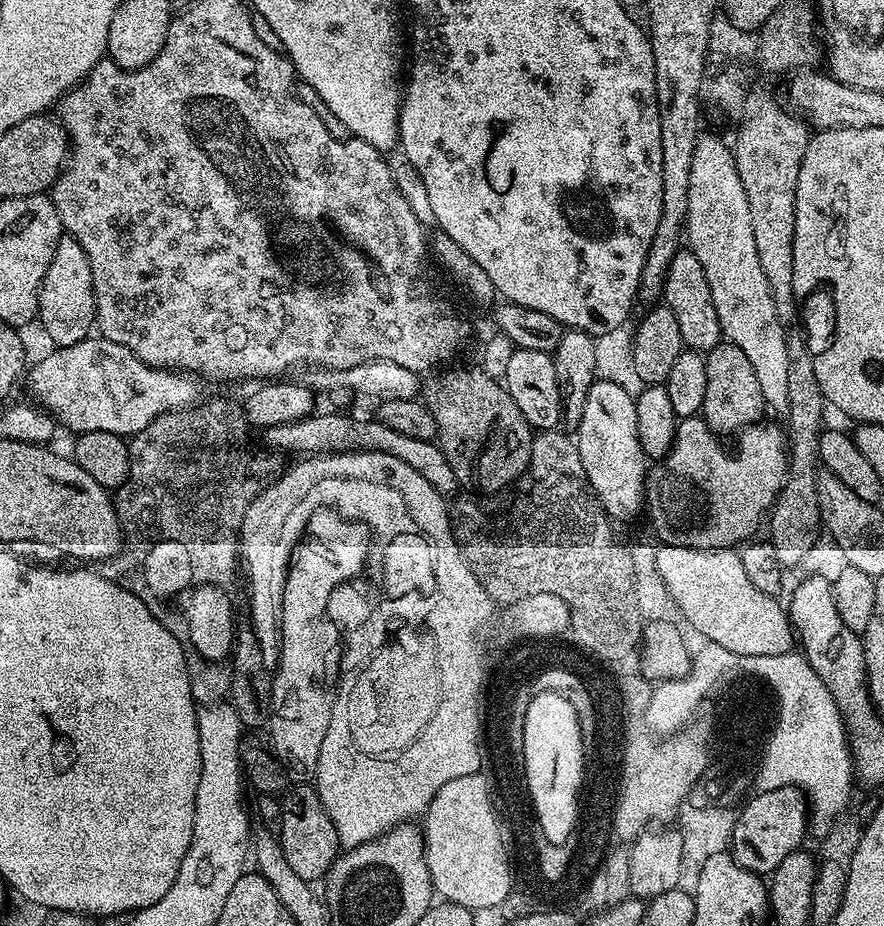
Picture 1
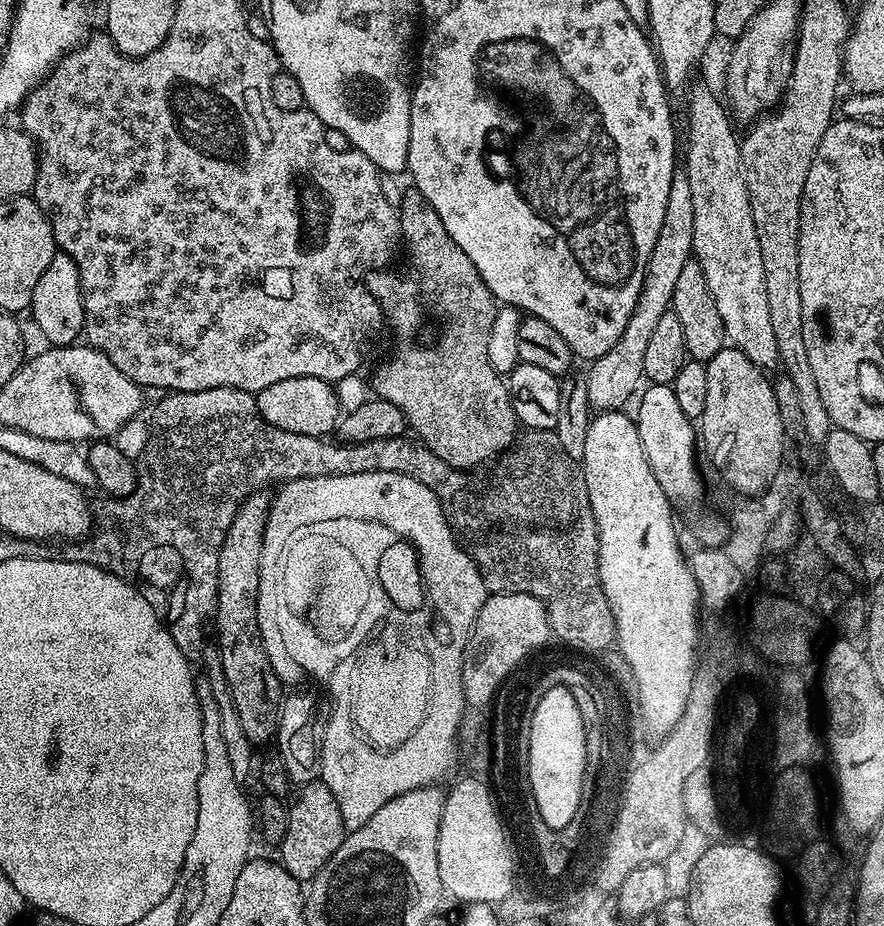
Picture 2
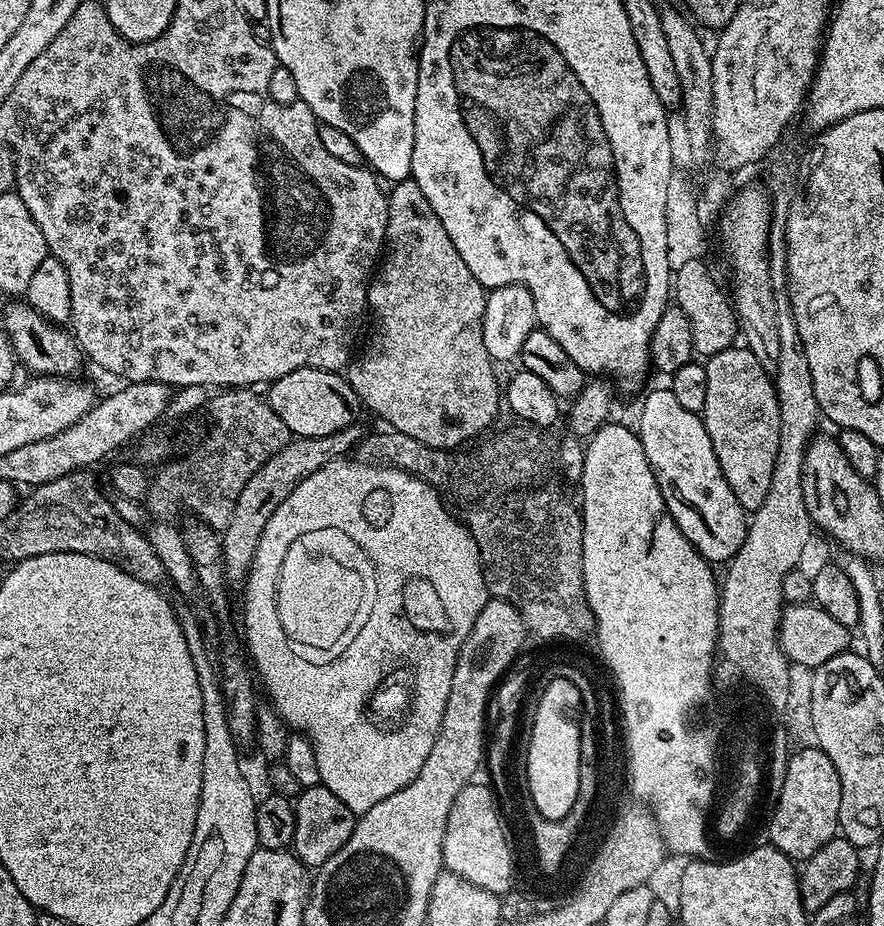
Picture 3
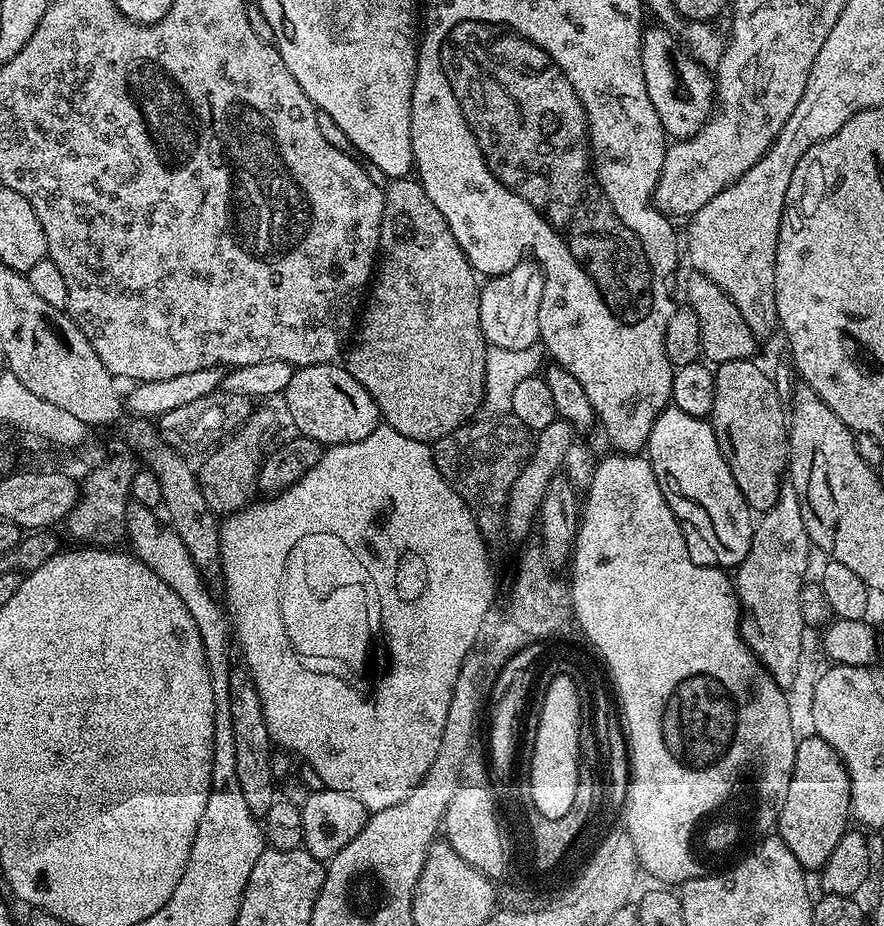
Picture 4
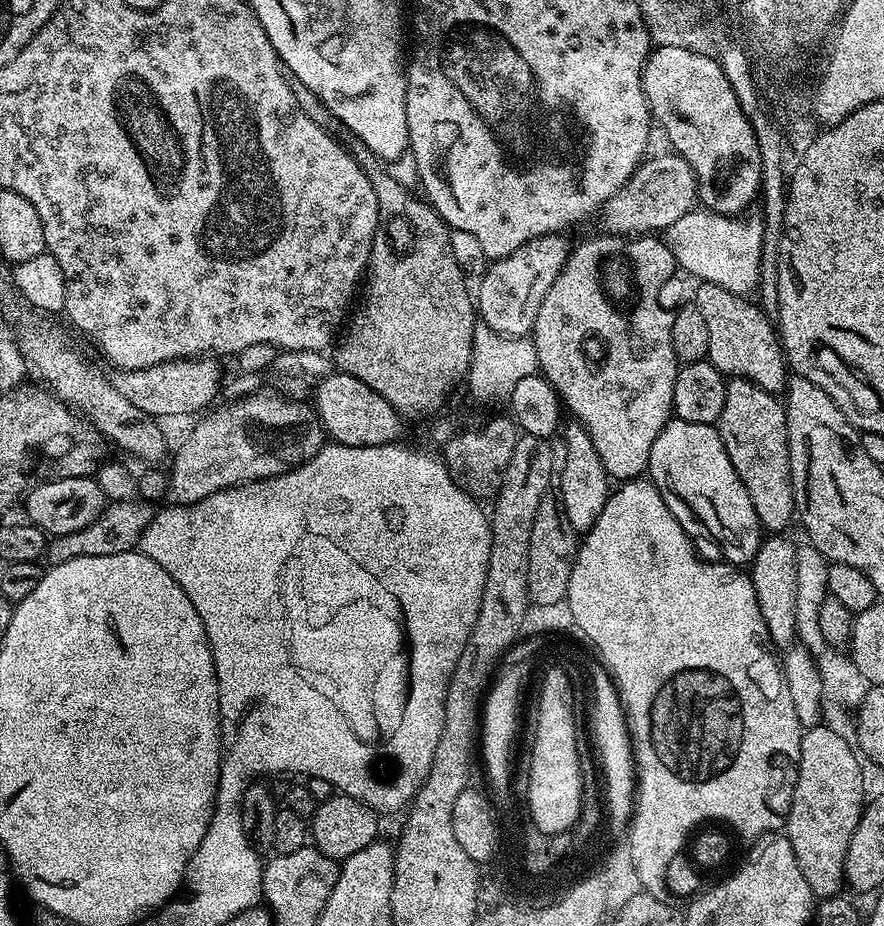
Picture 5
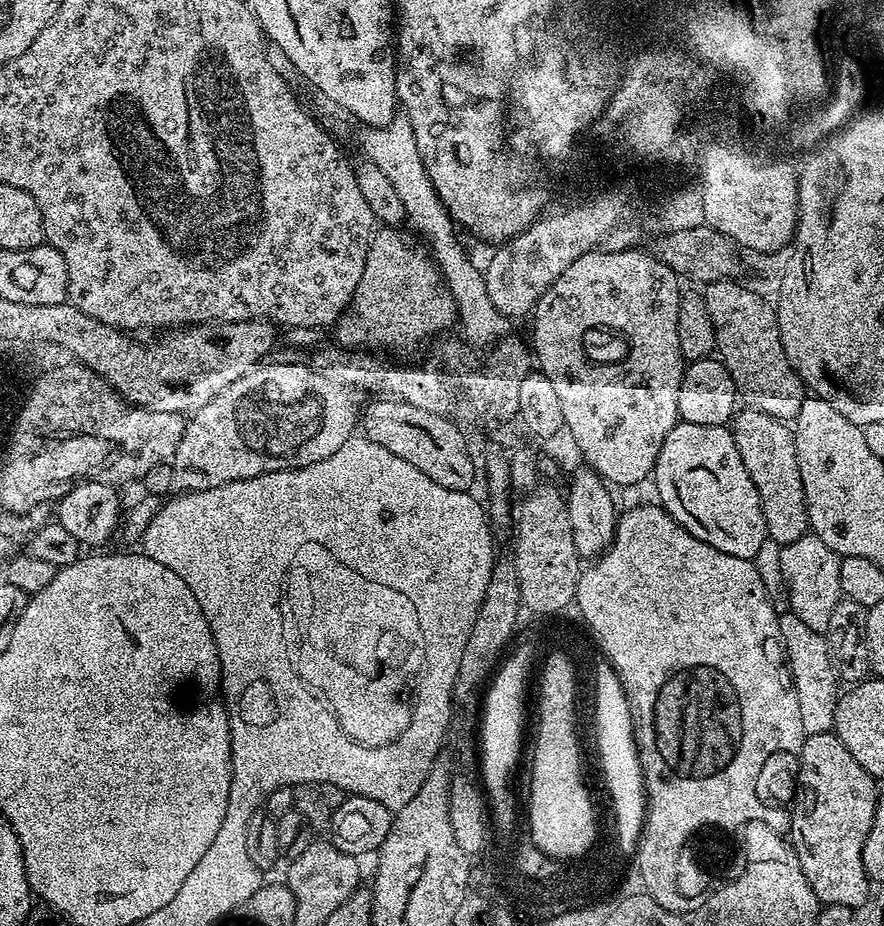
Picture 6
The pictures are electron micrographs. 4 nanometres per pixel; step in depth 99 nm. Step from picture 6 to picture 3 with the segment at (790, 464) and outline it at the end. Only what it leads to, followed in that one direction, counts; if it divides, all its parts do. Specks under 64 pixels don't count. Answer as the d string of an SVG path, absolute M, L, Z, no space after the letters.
M733 346L707 357L704 369L706 406L702 419L706 434L710 434L714 458L718 458L730 490L734 490L734 498L738 498L745 513L751 514L766 502L770 478L774 478L774 462L778 462L780 415L776 386L746 346Z

